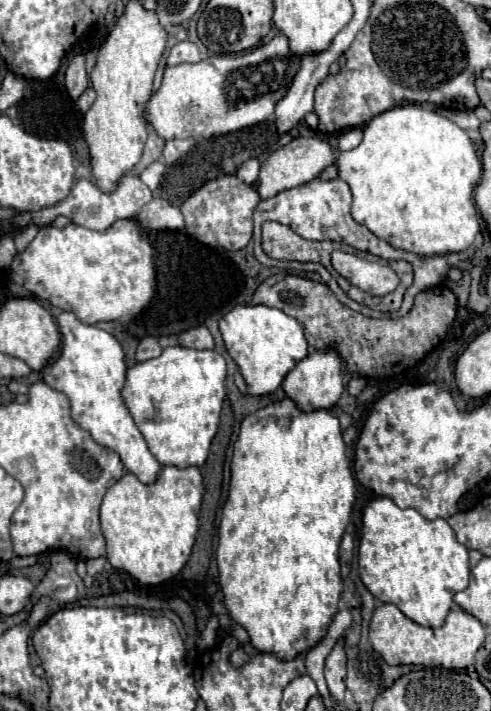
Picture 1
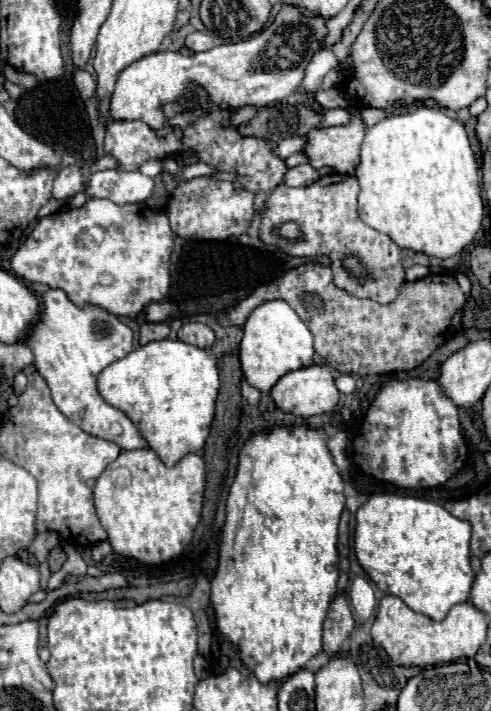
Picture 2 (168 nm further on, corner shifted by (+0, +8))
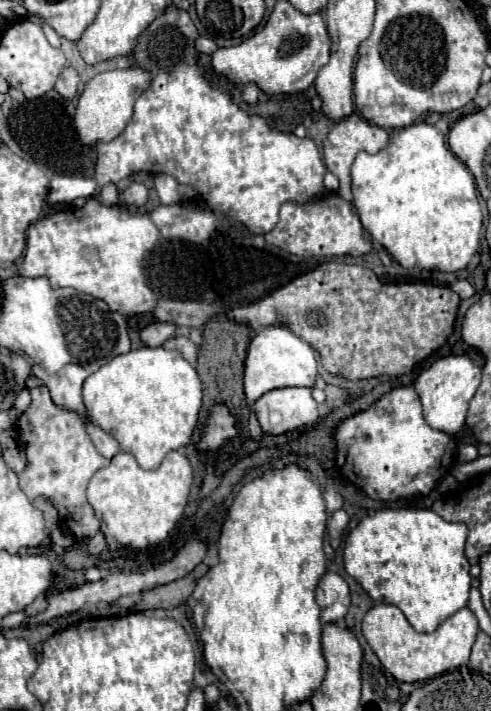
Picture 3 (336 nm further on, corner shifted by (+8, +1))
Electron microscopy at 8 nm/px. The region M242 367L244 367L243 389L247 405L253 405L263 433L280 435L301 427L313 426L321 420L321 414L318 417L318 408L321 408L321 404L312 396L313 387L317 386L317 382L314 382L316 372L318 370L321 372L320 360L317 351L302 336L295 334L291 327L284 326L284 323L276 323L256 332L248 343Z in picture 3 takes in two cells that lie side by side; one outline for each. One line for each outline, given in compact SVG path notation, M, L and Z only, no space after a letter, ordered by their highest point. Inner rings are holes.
M284 323L266 326L253 335L242 367L247 405L253 405L266 392L277 388L315 387L316 372L321 372L317 351L302 336L295 334L291 327L284 326Z
M286 387L270 390L258 398L253 404L253 410L263 433L280 435L289 431L296 431L301 427L310 427L319 422L321 414L318 417L318 408L321 408L321 404L316 402L312 392L313 387Z

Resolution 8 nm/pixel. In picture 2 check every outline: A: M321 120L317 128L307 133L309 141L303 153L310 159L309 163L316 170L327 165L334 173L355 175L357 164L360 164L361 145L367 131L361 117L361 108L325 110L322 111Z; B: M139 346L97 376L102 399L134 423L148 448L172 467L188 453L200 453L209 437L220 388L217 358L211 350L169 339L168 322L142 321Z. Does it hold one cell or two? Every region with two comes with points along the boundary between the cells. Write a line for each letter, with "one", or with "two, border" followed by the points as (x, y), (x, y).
A: two, border (350, 110), (349, 120), (346, 124), (317, 128)
B: two, border (167, 338), (153, 340), (139, 346)

